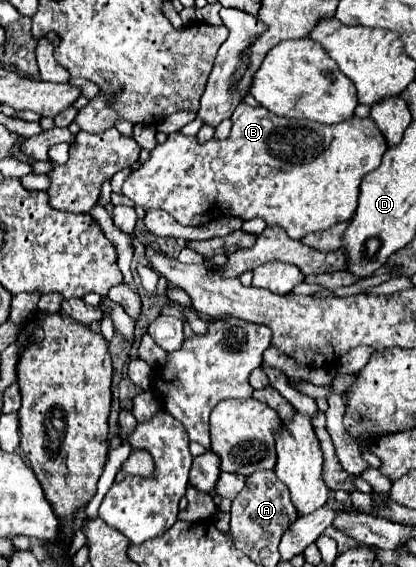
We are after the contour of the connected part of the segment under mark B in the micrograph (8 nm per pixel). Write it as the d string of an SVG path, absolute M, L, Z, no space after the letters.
M239 103L233 111L231 135L223 141L209 139L199 143L197 137L183 133L167 135L163 145L155 145L151 157L125 179L121 193L143 209L163 209L181 225L207 225L217 215L239 217L243 221L261 217L267 225L281 225L291 239L307 233L329 229L335 223L349 221L357 209L361 179L377 169L387 141L373 119L351 117L343 123L323 125L309 119L287 119L269 113L265 107Z

